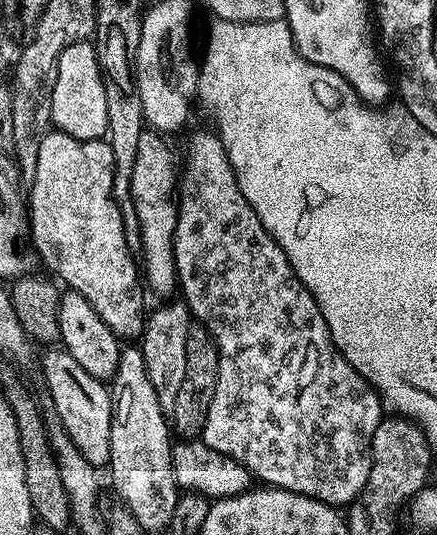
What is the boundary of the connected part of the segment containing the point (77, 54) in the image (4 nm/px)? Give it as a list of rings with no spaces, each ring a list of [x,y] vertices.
[[[91,40],[70,43],[58,59],[54,91],[50,99],[52,125],[74,139],[99,141],[107,138],[106,87],[96,58],[96,47]]]

